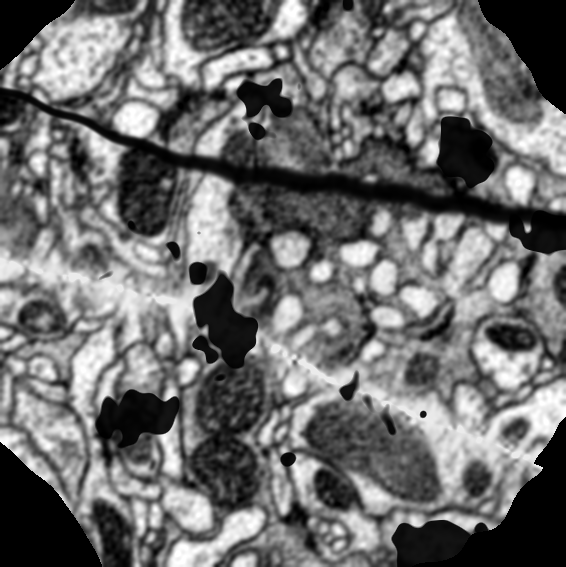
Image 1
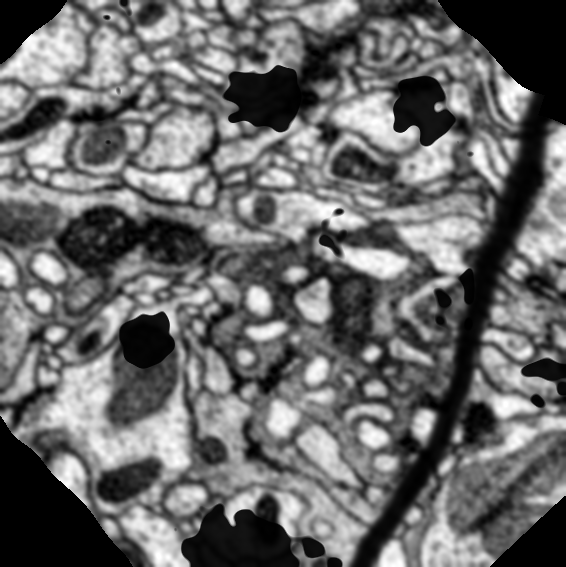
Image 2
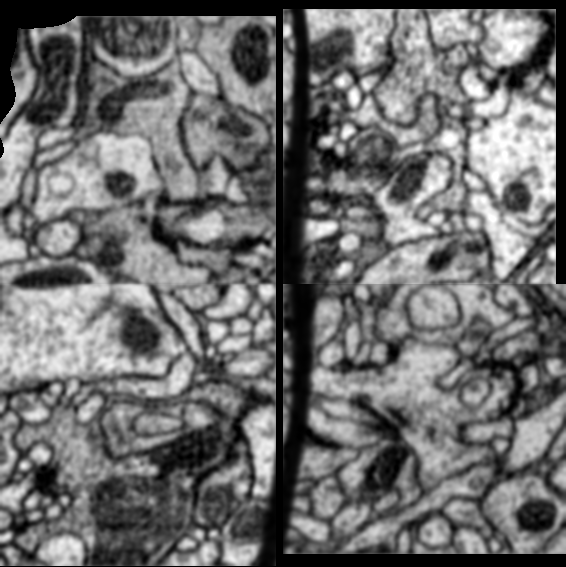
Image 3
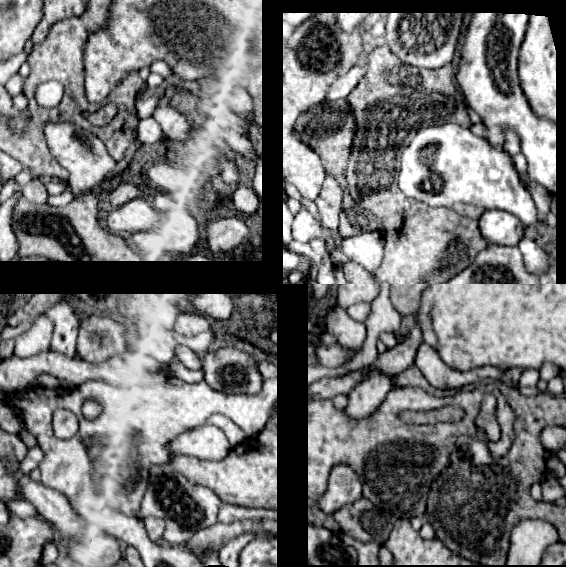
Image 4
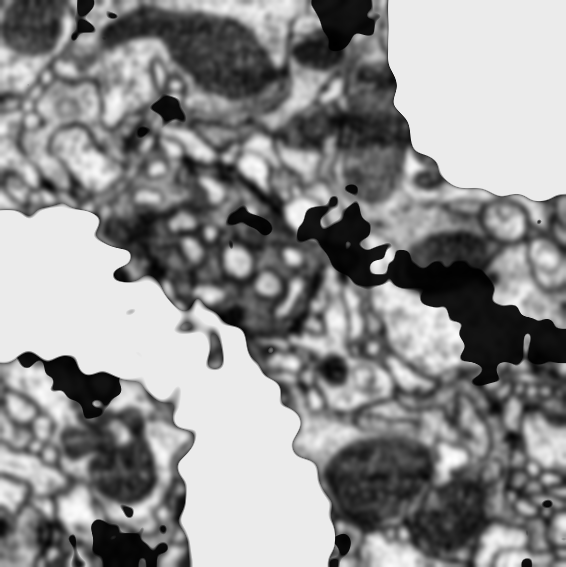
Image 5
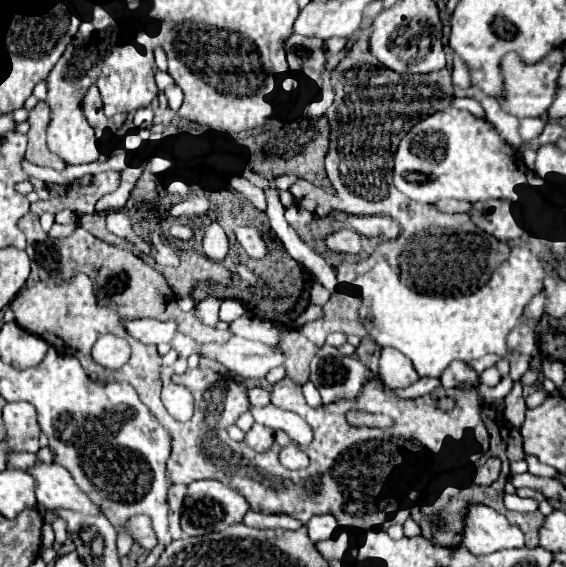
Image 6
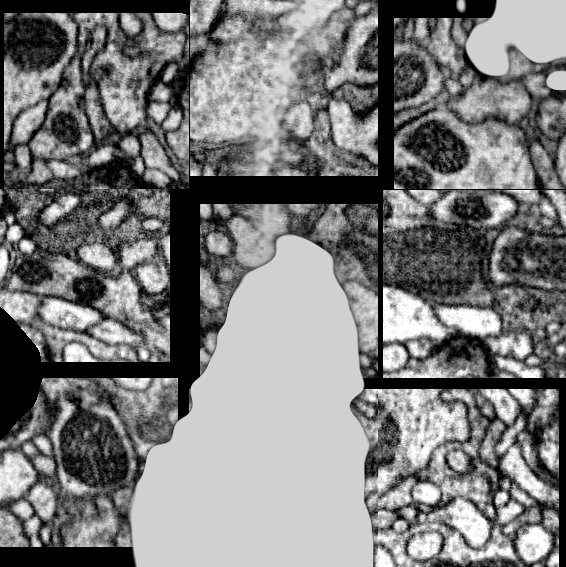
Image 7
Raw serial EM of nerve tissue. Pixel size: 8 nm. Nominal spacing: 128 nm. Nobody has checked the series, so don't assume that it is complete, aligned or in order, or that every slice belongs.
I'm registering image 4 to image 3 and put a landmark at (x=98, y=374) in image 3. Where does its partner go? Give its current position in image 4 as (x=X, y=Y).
(x=507, y=365)

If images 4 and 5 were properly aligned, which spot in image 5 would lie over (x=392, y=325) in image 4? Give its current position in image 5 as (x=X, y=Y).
(x=365, y=335)

